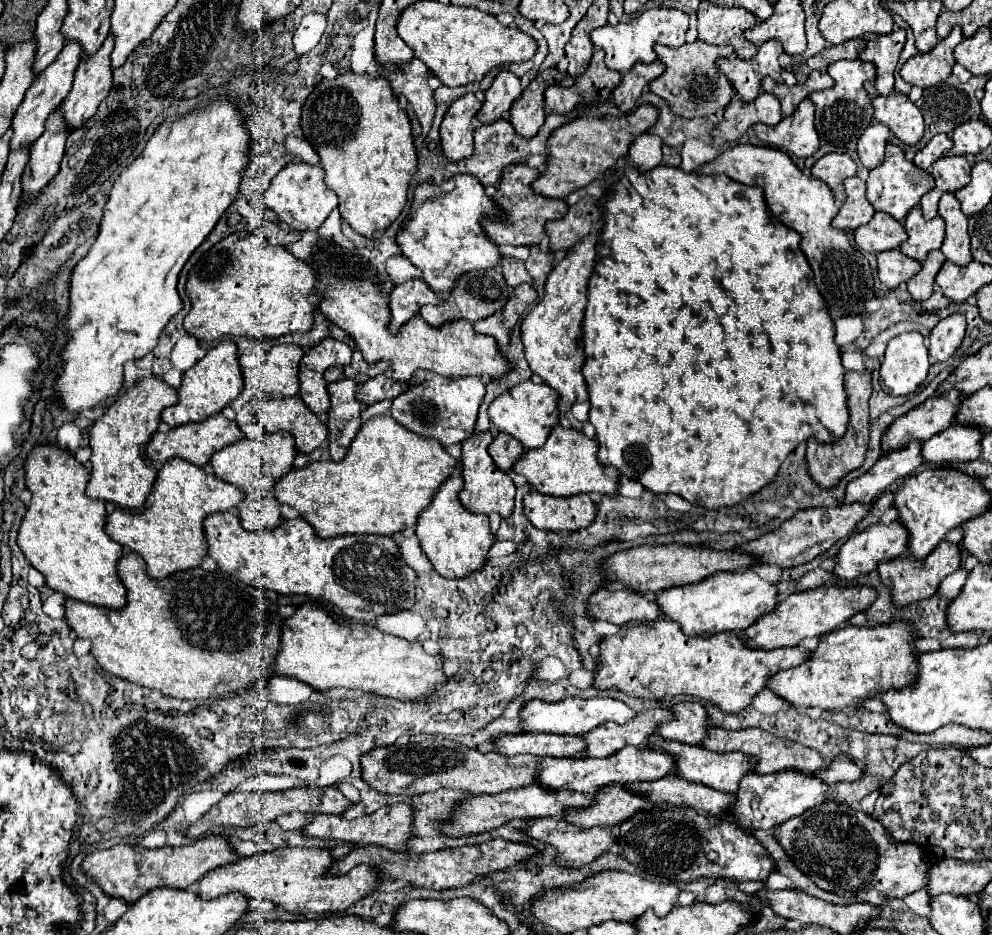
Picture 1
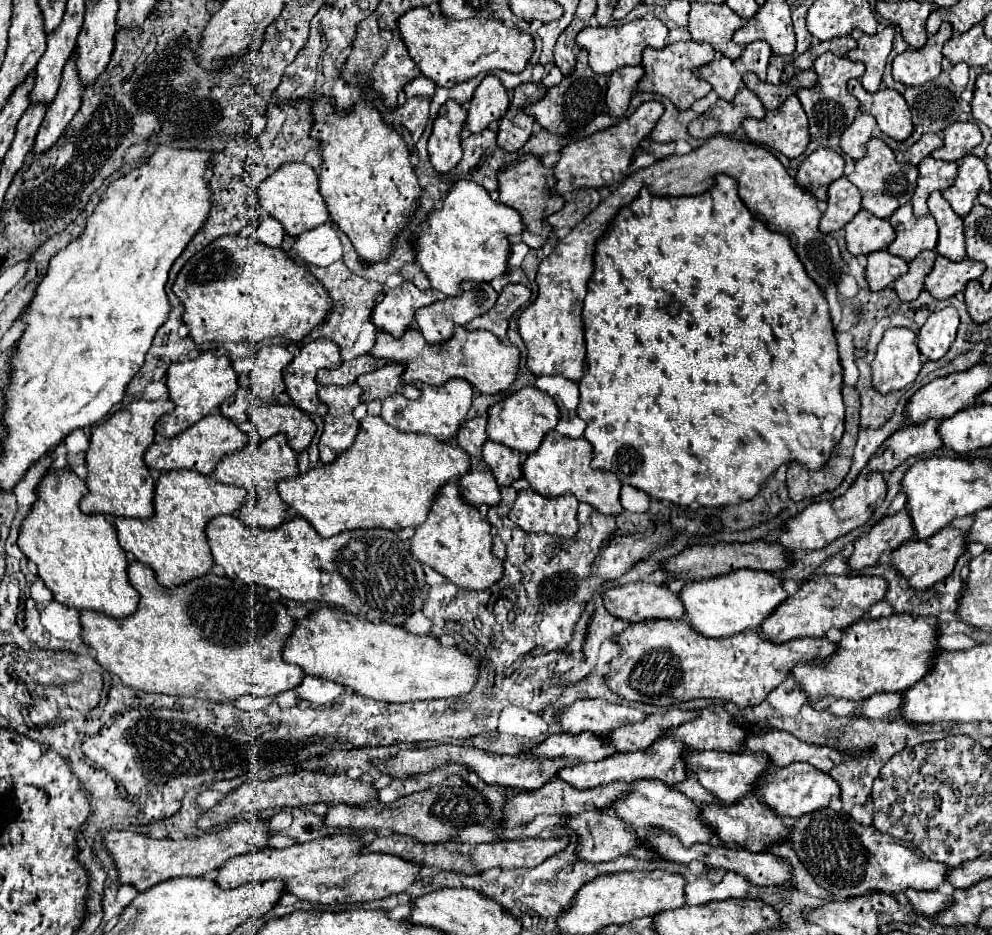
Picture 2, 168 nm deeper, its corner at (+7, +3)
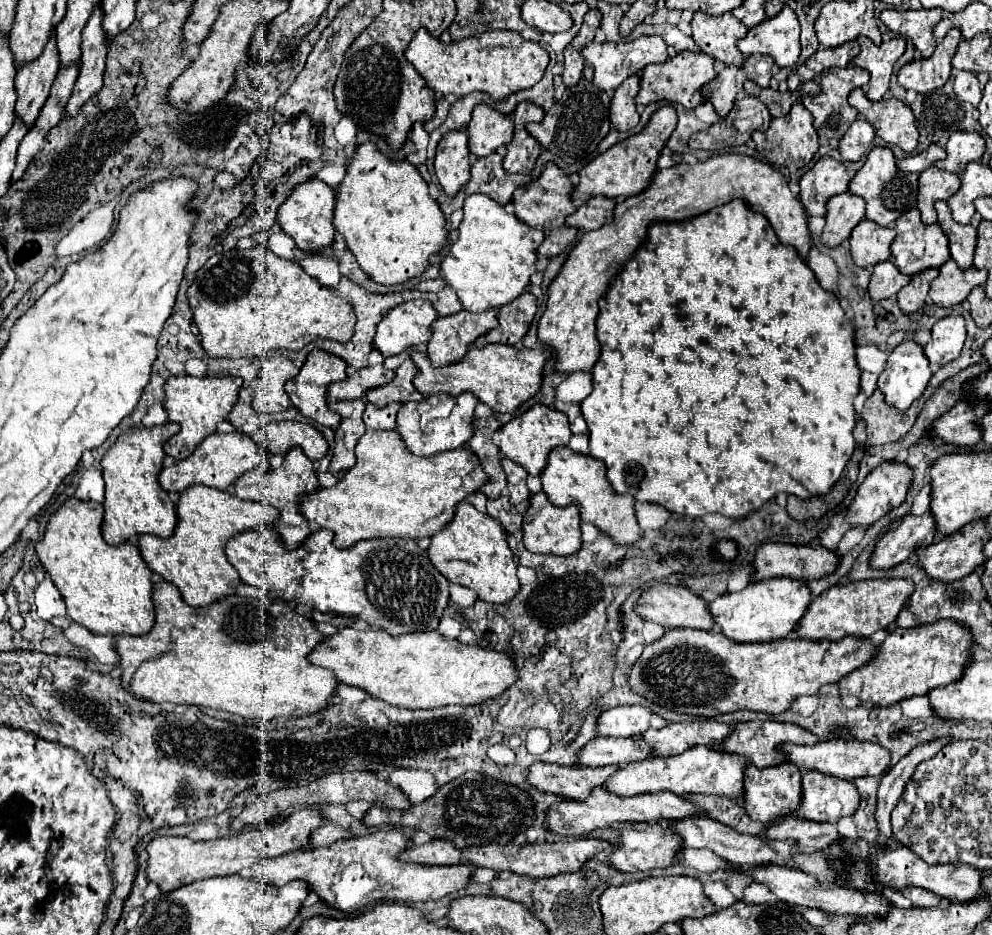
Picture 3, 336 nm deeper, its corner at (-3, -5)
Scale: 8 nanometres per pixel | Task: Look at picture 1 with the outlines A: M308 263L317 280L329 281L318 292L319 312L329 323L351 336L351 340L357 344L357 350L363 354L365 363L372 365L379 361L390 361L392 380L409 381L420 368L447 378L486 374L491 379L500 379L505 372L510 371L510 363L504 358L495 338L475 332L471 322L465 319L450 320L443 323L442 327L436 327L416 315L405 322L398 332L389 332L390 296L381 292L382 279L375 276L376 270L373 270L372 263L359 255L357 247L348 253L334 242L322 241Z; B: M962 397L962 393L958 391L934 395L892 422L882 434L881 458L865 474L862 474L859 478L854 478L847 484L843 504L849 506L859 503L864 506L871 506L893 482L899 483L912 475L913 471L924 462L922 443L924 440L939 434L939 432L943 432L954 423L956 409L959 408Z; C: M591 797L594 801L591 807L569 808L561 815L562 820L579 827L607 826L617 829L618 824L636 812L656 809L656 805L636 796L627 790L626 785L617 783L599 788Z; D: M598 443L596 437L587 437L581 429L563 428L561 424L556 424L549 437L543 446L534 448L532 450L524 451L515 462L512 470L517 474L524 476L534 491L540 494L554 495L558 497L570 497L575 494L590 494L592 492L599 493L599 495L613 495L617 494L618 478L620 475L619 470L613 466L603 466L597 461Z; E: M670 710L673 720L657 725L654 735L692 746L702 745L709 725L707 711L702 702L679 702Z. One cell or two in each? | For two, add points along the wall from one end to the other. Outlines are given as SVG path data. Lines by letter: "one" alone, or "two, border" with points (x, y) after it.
A: one
B: two, border (921, 443), (918, 440), (912, 440), (906, 446), (882, 455)
C: one
D: one
E: one

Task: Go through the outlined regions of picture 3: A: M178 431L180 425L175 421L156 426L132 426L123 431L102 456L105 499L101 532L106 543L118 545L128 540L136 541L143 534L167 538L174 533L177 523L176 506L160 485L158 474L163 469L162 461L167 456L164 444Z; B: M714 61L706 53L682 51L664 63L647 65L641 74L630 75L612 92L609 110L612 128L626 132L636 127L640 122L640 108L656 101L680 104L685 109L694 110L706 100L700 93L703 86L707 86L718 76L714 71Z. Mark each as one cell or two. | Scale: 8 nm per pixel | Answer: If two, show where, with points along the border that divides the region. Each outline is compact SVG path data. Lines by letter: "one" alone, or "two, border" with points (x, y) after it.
A: one
B: two, border (641, 74), (639, 88), (634, 100), (640, 107)

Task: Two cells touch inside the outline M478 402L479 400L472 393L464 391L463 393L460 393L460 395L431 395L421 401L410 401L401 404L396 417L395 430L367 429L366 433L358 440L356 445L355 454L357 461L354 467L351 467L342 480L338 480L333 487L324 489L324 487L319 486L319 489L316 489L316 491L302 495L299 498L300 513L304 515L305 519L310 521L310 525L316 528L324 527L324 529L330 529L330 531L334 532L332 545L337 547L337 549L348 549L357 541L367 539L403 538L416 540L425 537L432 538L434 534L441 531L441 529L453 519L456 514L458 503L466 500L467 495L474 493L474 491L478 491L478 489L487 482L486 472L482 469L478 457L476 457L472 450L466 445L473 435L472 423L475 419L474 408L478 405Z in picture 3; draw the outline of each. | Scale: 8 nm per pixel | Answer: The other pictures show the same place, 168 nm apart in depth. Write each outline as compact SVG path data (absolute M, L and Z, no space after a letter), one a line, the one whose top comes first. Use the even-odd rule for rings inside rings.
M469 391L460 395L431 395L421 401L401 404L396 417L395 430L401 435L409 451L416 456L430 457L441 451L451 451L465 446L472 437L474 408L479 400Z
M367 429L366 433L358 440L356 445L355 454L357 457L356 464L354 467L351 467L349 471L344 475L342 480L338 480L336 485L333 487L328 487L324 489L324 487L319 486L319 489L313 491L312 493L306 493L299 498L299 509L300 513L304 515L305 519L310 521L310 525L319 528L324 527L324 529L330 529L330 531L334 532L334 538L332 541L332 545L337 547L337 549L348 549L357 541L363 541L367 539L376 539L376 538L403 538L403 539L420 539L420 538L432 538L434 534L441 531L444 526L446 526L449 521L451 521L456 514L456 507L458 503L466 500L467 495L474 493L474 491L478 491L484 483L487 482L487 475L484 469L482 469L482 465L480 465L480 461L478 457L470 450L470 448L465 445L462 447L458 447L458 449L451 451L441 451L441 453L435 453L435 455L431 455L430 457L422 457L416 456L414 453L410 452L404 440L396 430L370 430Z

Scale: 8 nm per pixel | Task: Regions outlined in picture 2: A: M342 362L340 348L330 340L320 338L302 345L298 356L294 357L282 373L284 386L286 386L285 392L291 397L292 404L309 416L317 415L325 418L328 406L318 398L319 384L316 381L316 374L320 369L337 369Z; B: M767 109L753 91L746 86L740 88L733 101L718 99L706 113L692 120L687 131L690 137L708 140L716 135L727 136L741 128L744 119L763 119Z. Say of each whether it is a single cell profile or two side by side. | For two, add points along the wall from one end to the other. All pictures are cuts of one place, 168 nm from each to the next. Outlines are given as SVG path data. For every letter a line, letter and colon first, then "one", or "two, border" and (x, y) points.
A: one
B: one

